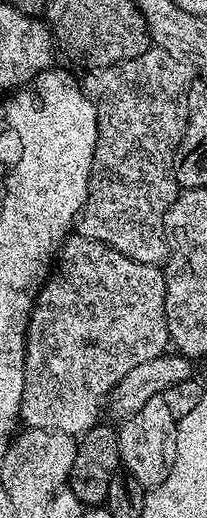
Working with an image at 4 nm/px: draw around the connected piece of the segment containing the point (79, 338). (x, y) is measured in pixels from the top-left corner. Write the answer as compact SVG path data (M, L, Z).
M70 235L65 238L60 253L57 254L55 268L50 272L49 279L41 289L41 294L33 303L29 316L29 326L25 332L25 378L23 379L23 399L21 400L20 420L31 429L47 429L50 433L72 433L84 435L88 429L98 424L97 417L106 408L113 388L121 382L127 371L139 367L139 363L147 363L147 359L160 357L170 348L171 342L167 331L167 315L165 314L165 274L161 265L139 263L127 255L123 255L115 247L97 241L94 237Z

